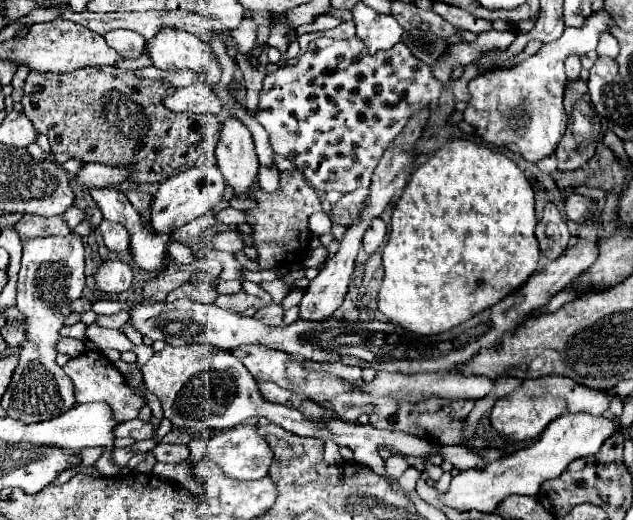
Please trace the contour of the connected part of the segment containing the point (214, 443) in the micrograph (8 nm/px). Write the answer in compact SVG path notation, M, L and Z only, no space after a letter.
M240 424L240 426L234 426L214 438L210 438L208 454L210 454L210 458L216 460L216 464L222 468L222 472L226 472L226 476L234 476L240 480L264 478L268 474L268 468L274 458L268 442L258 434L258 428L254 424Z

